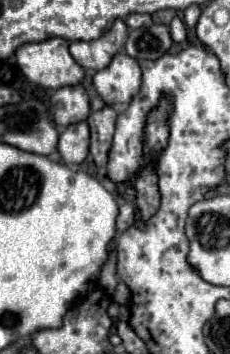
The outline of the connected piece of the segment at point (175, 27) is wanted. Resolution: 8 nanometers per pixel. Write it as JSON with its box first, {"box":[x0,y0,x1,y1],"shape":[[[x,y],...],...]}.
{"box":[170,17,186,43],"shape":[[[174,17],[174,19],[172,19],[172,23],[170,23],[170,33],[172,33],[172,39],[174,39],[176,43],[182,43],[182,41],[186,39],[186,27],[184,27],[184,23],[182,23],[180,17]]]}

